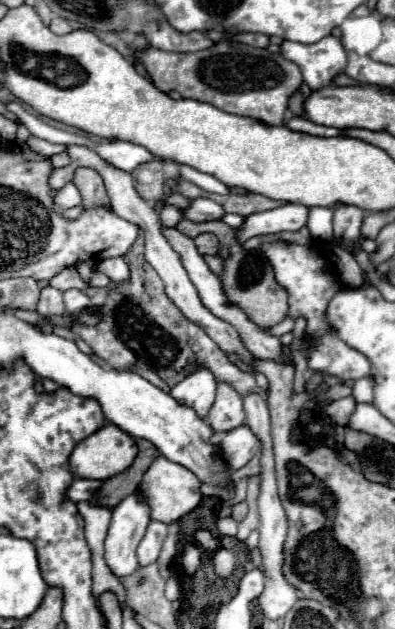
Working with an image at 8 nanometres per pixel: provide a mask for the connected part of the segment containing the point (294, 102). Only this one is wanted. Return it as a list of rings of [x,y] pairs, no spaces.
[[[302,83],[300,89],[290,95],[290,99],[288,99],[288,109],[290,109],[294,115],[302,113],[302,97],[306,97],[306,93],[310,93],[310,87],[308,87],[306,83]]]

